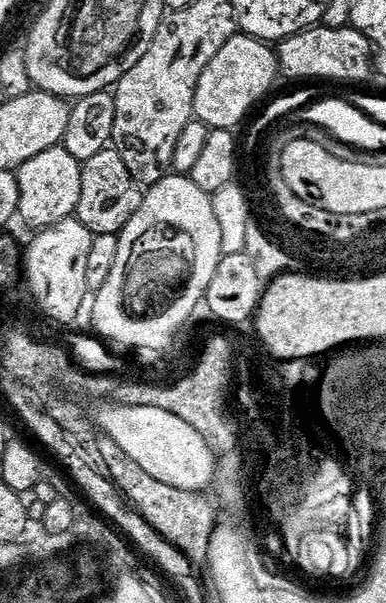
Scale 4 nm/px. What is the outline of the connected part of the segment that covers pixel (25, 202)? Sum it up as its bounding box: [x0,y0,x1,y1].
[17,145,83,229]

